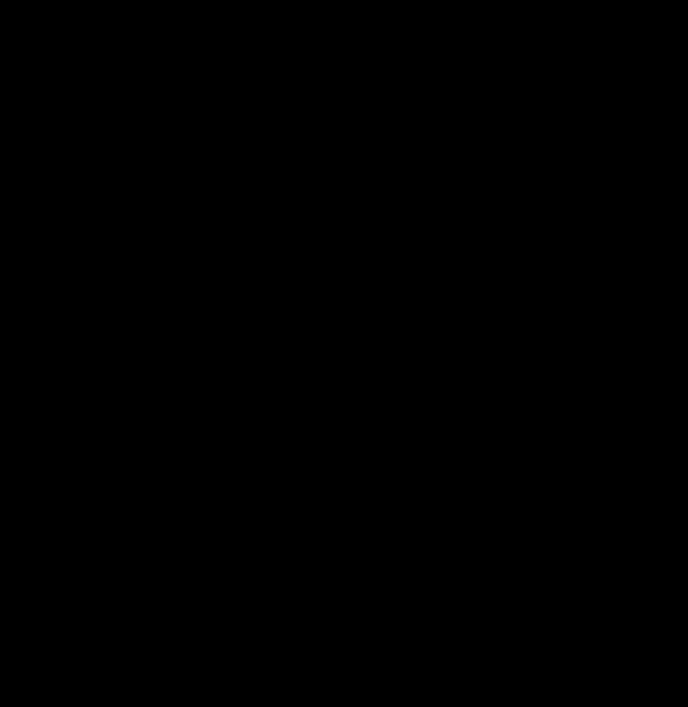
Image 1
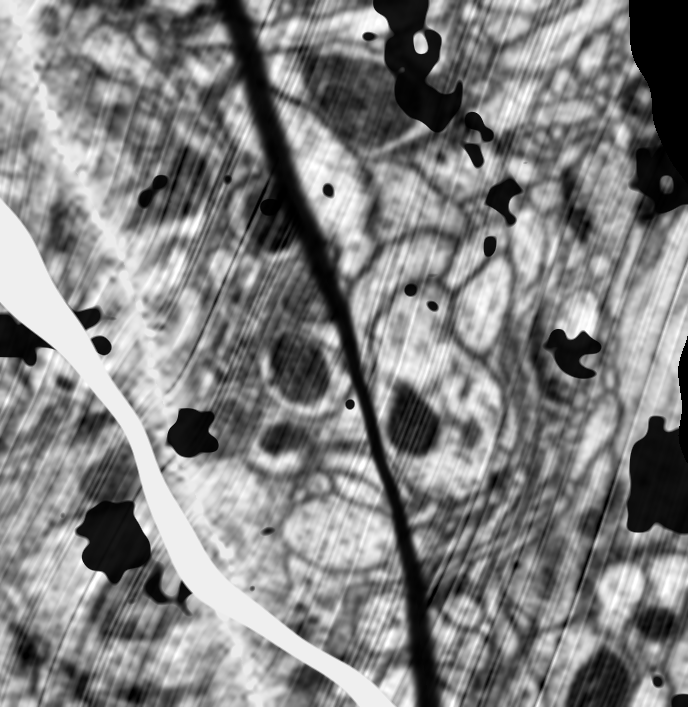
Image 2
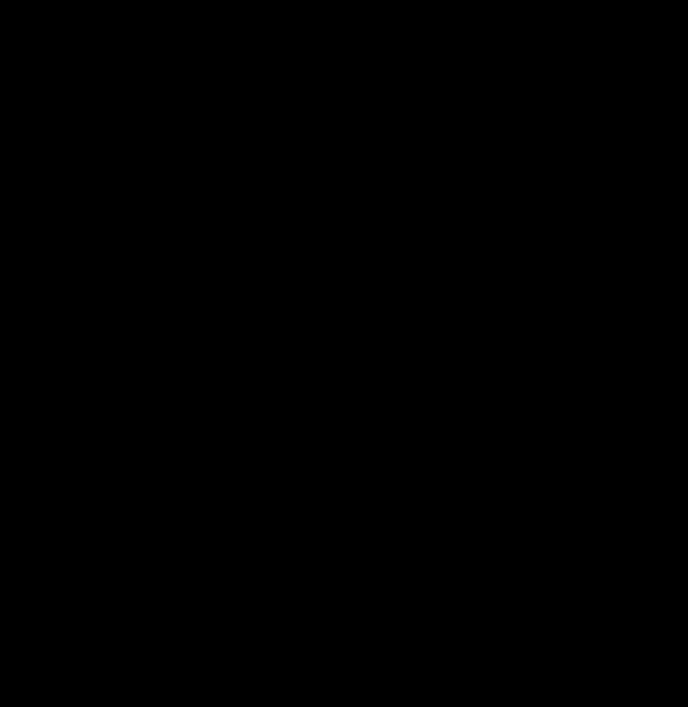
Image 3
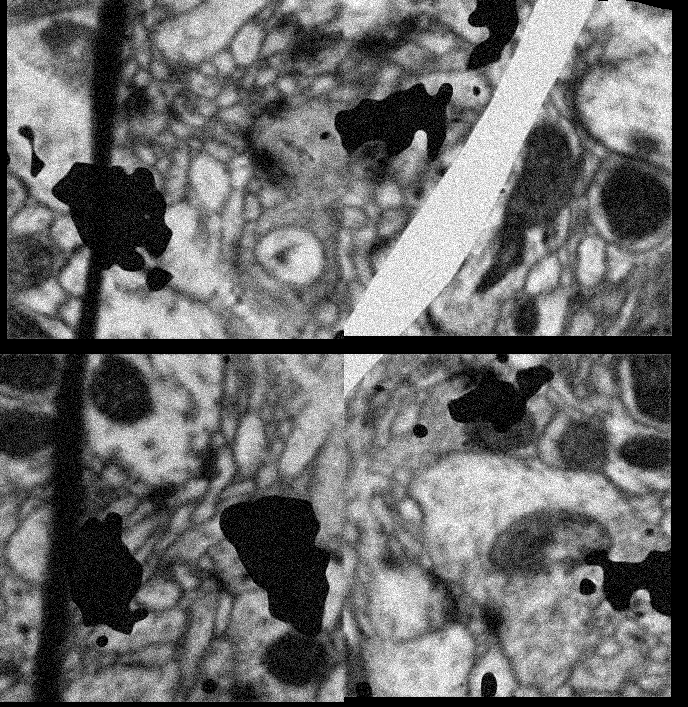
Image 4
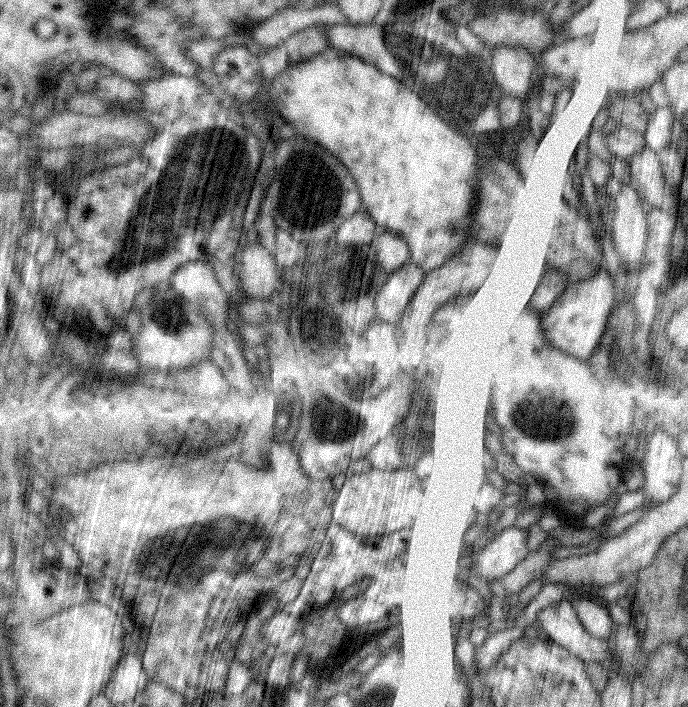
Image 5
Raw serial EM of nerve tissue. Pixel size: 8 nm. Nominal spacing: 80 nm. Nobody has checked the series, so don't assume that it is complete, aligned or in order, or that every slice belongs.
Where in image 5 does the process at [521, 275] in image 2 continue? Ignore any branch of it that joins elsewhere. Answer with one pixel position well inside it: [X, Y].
[630, 225]

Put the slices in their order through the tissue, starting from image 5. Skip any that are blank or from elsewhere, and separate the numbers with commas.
5, 4, 2

